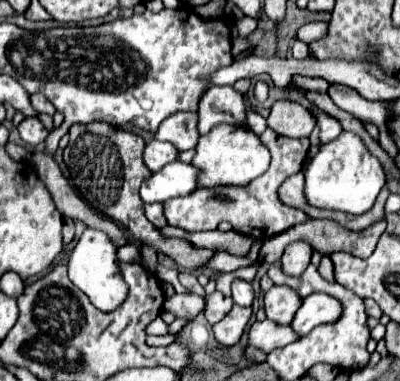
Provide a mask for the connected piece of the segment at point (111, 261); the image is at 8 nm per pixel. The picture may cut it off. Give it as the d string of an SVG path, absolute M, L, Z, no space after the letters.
M86 228L68 262L70 282L76 288L80 288L100 312L116 310L128 296L128 284L124 282L124 278L120 274L120 260L116 256L116 250L118 248L114 246L114 242L110 240L108 234L94 230L94 228Z

